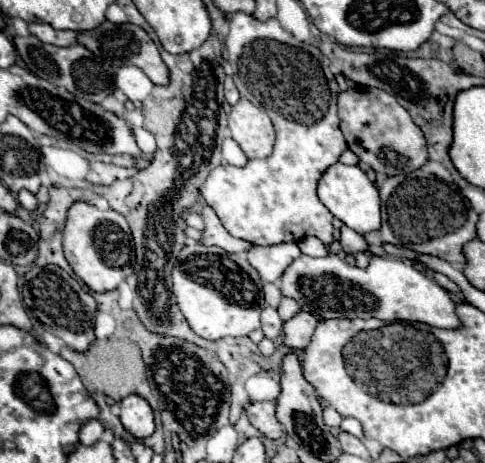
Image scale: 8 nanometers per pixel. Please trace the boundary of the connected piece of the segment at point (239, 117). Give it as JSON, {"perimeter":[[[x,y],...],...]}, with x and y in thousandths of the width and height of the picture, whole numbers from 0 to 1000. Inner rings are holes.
{"perimeter":[[[495,214],[470,244],[470,279],[478,300],[495,313],[507,339],[553,339],[565,317],[565,274],[553,248],[520,227],[511,214]]]}

